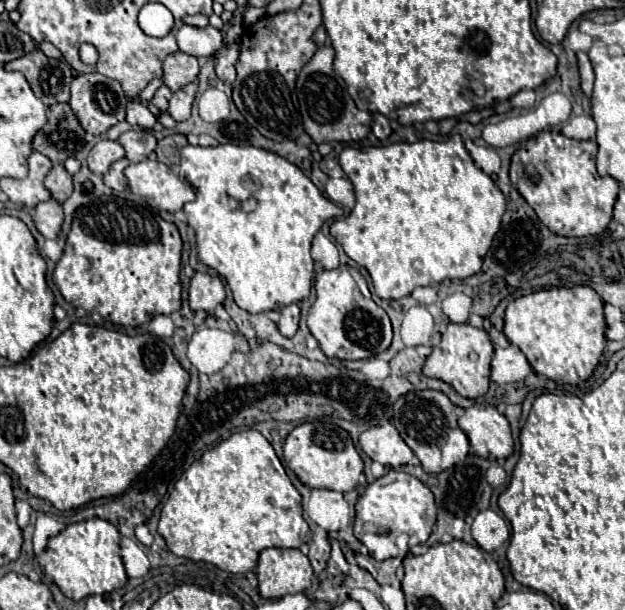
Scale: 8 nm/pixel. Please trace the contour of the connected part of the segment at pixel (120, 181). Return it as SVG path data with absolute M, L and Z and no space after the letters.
M126 157L118 159L116 163L112 163L110 169L108 169L108 173L104 175L104 185L110 187L110 189L114 189L114 191L124 191L128 187L128 179L124 177L124 169L128 167L128 163L130 161Z

